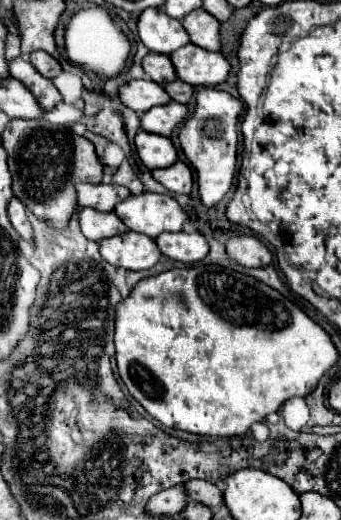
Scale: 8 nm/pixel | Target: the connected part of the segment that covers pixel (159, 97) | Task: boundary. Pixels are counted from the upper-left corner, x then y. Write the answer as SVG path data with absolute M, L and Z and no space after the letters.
M137 79L123 83L119 87L119 97L127 107L137 113L145 113L155 105L165 105L171 101L167 91L163 91L163 85L155 83L153 79Z

